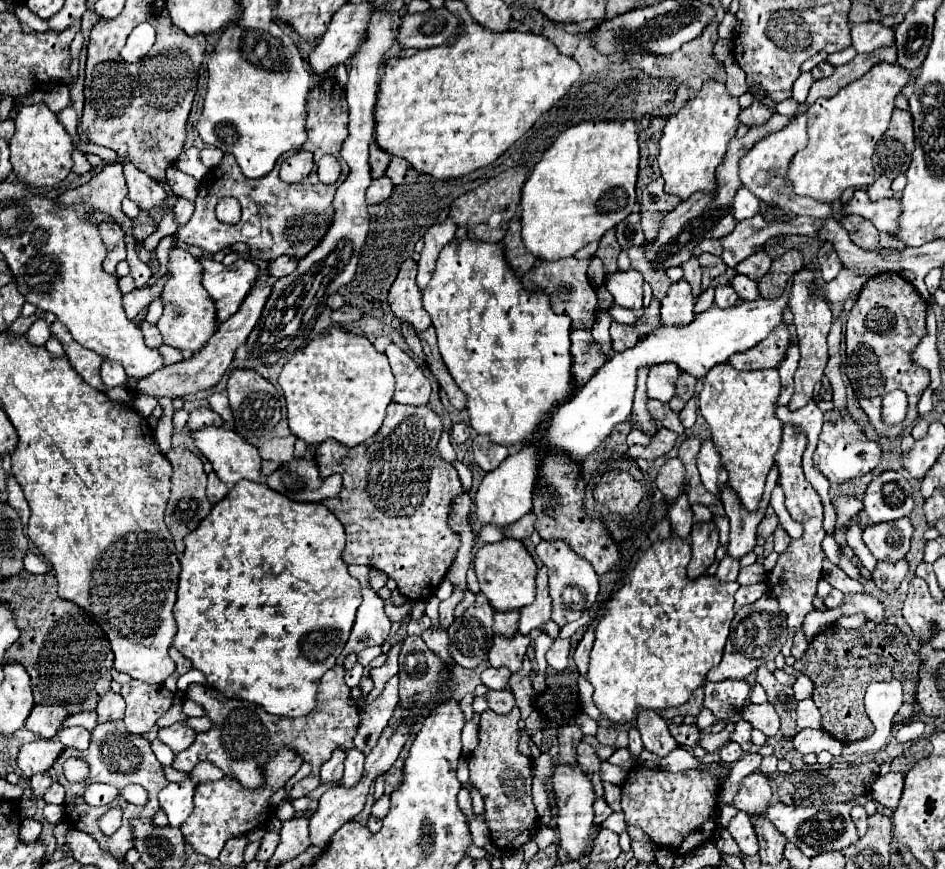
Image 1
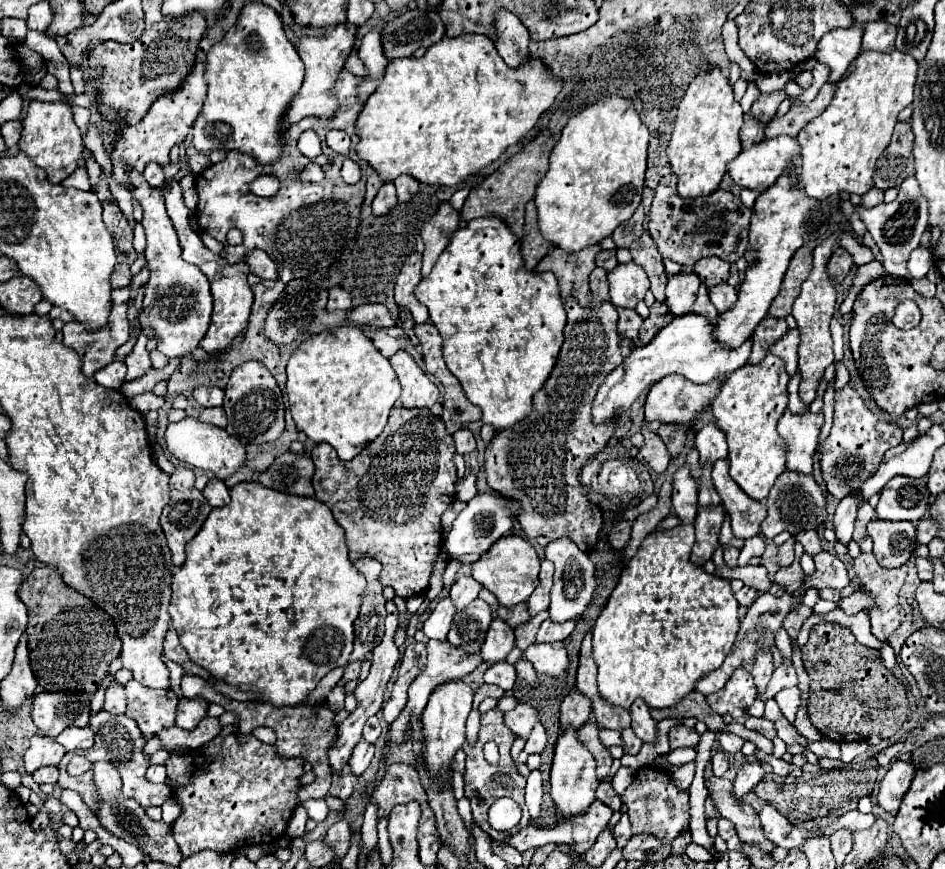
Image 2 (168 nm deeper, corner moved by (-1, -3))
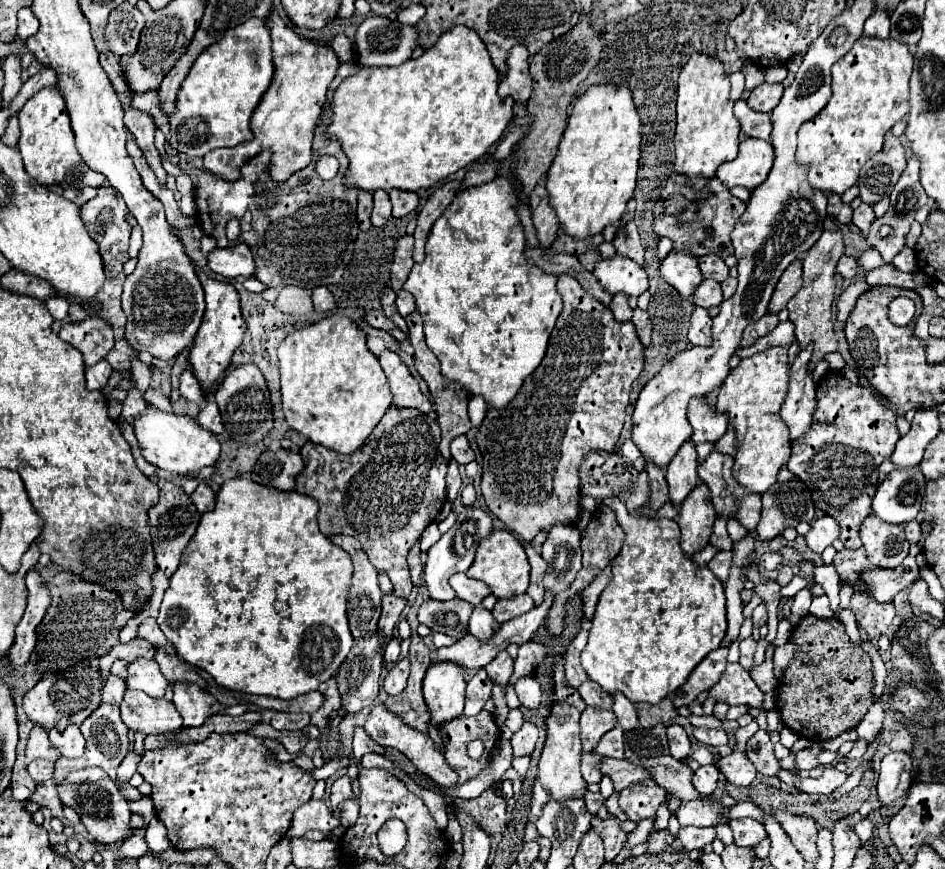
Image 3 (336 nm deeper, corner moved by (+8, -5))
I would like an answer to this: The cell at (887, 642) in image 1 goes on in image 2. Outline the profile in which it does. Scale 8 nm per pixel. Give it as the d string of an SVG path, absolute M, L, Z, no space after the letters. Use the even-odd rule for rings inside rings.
M822 621L812 627L810 639L800 651L810 675L808 717L822 737L846 743L864 741L876 733L888 739L902 727L910 713L904 685L884 667L880 653L860 645L850 629ZM880 699L888 703L876 703Z

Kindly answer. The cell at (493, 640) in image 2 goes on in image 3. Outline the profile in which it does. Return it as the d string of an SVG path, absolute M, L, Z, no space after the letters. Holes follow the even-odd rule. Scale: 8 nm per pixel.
M475 605L469 621L469 633L481 641L487 641L489 637L493 637L495 631L499 631L499 623L493 619L491 611L483 609L481 605Z

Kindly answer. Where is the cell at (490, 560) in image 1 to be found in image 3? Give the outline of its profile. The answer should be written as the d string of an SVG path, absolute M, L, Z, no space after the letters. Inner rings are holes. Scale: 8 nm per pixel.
M493 531L479 543L473 565L467 569L467 575L483 581L497 599L513 599L523 595L529 587L529 563L523 545L509 531Z

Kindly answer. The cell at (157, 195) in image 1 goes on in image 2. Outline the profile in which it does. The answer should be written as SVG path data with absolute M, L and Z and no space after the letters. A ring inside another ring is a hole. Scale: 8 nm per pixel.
M148 163L144 169L144 177L146 177L149 185L154 188L162 188L165 180L163 168L158 163Z

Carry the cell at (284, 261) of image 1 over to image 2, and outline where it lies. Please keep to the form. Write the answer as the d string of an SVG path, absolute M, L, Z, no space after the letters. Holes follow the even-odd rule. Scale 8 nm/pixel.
M260 249L248 251L242 261L250 267L250 273L258 275L260 279L276 279L274 263L270 261L270 257L264 251L260 251Z

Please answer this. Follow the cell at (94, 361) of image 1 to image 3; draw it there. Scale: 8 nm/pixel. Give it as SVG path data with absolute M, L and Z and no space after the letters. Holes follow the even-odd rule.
M89 317L81 323L65 323L59 337L79 349L87 365L99 363L113 347L113 327L101 317Z

